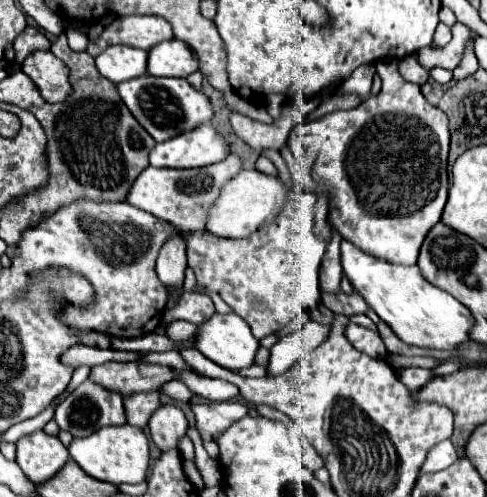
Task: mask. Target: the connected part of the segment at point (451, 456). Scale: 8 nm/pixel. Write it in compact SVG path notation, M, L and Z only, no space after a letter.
M441 441L441 443L437 443L437 445L429 451L429 455L427 455L427 459L425 459L425 463L423 463L419 475L447 469L447 467L453 465L455 461L457 461L457 449L455 449L455 445L453 445L451 441Z

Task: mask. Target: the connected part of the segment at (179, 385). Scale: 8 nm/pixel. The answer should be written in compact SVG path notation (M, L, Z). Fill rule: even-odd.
M169 381L169 383L165 383L163 385L163 393L171 395L173 399L183 401L183 403L189 403L195 397L195 393L183 381Z

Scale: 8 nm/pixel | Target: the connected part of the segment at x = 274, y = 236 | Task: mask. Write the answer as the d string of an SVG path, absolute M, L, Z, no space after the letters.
M289 191L289 197L279 217L245 239L221 239L221 237L213 237L207 231L195 231L187 235L187 259L189 259L189 267L197 275L197 281L209 291L217 291L221 299L241 319L247 321L253 337L259 337L259 341L283 329L291 319L299 315L299 311L311 311L321 301L319 267L327 249L327 243L323 243L319 237L313 235L313 223L315 223L313 205L315 205L313 195L297 195Z

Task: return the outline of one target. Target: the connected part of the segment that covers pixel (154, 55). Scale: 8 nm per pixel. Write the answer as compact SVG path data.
M179 39L163 41L149 51L147 73L153 77L187 77L199 69L189 45Z

